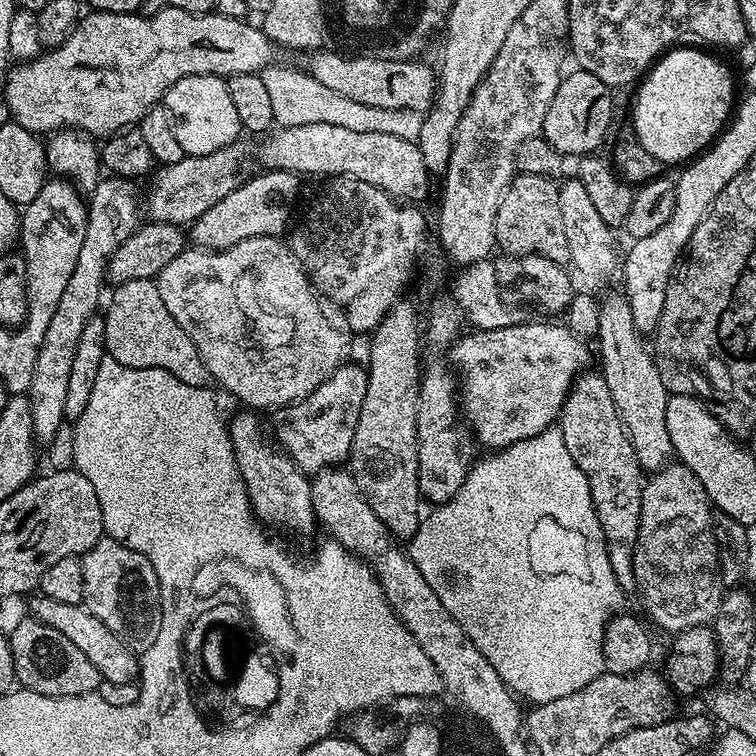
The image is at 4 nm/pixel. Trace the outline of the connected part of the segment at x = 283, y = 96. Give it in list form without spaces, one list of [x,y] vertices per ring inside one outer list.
[[[276,62],[270,64],[258,75],[266,85],[274,109],[274,118],[279,127],[329,124],[330,126],[344,126],[346,130],[381,132],[382,134],[394,134],[403,140],[419,141],[421,113],[362,106],[362,102],[345,100],[342,94],[334,94],[334,90],[324,88],[322,82],[318,82],[305,71],[298,72],[292,68],[282,68],[278,64]]]

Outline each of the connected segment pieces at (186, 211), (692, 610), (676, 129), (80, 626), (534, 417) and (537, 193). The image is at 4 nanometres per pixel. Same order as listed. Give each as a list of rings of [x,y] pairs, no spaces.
[[[244,142],[227,144],[222,150],[214,150],[214,154],[198,154],[186,156],[173,164],[163,165],[151,177],[152,185],[146,196],[146,212],[158,224],[179,224],[190,226],[214,202],[222,202],[230,190],[234,190],[245,179],[244,167],[248,164],[248,148]]]
[[[668,462],[659,470],[653,471],[643,481],[643,485],[640,529],[632,557],[635,591],[640,592],[640,600],[648,611],[647,619],[669,634],[685,632],[694,626],[711,625],[718,614],[718,606],[724,597],[726,585],[720,576],[720,548],[716,544],[715,534],[712,533],[714,509],[708,501],[706,490],[702,482],[698,482],[696,475],[679,462]]]
[[[696,46],[671,49],[657,59],[639,85],[636,109],[630,120],[638,142],[664,166],[683,165],[699,156],[729,123],[734,108],[731,70],[715,60],[708,53],[711,51],[692,47]]]
[[[40,594],[32,604],[31,615],[46,626],[58,630],[58,634],[66,634],[66,638],[70,638],[70,642],[74,642],[74,646],[78,646],[78,650],[86,654],[94,670],[98,670],[101,681],[108,681],[112,684],[130,684],[137,679],[137,657],[106,625],[98,622],[98,618],[94,618],[94,614],[90,614],[87,608],[78,604],[54,602]]]
[[[525,322],[502,326],[498,330],[477,328],[457,336],[447,352],[449,351],[448,356],[452,359],[451,367],[458,377],[458,408],[475,443],[485,444],[488,450],[499,450],[553,427],[560,419],[564,399],[572,391],[573,380],[589,367],[588,347],[585,341],[560,322]]]
[[[538,174],[513,176],[502,202],[498,202],[496,243],[509,256],[538,255],[554,262],[569,263],[565,227],[559,205],[560,184]]]

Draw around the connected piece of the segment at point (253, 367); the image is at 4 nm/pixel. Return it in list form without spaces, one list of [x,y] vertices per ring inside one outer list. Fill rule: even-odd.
[[[274,236],[246,238],[246,242],[238,242],[223,252],[192,246],[178,254],[174,262],[169,262],[154,281],[166,308],[197,347],[211,379],[220,383],[230,395],[237,396],[244,403],[241,405],[249,409],[279,410],[295,404],[349,359],[349,333],[339,323],[328,321],[325,305],[312,287],[309,273],[304,271],[283,239]]]

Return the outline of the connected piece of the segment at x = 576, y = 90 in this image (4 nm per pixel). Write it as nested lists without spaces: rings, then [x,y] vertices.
[[[572,70],[572,73],[561,79],[558,90],[554,94],[554,102],[550,102],[550,110],[546,110],[544,131],[542,135],[554,150],[558,150],[566,158],[579,158],[601,151],[600,147],[609,139],[608,127],[612,124],[613,89],[603,84],[594,74]]]

